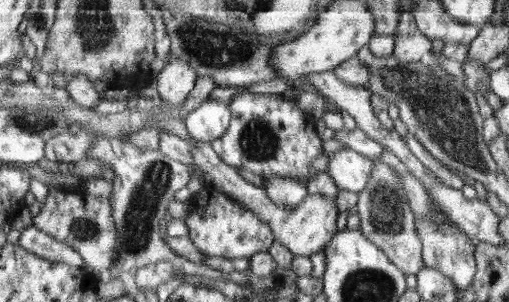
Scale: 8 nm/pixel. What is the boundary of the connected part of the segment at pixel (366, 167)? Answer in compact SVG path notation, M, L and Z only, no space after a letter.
M340 148L330 155L327 172L336 180L340 190L360 193L367 184L377 161L352 148Z

